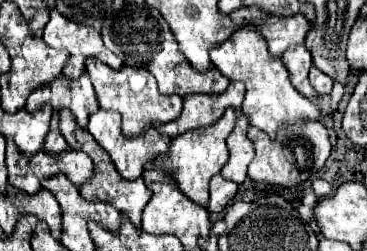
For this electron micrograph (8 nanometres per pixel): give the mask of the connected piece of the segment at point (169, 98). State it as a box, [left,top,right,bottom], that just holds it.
[86,59,182,137]

